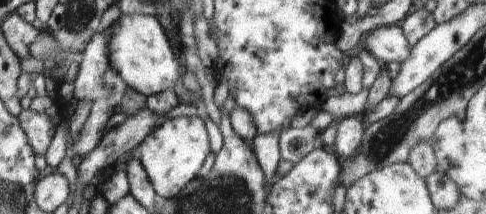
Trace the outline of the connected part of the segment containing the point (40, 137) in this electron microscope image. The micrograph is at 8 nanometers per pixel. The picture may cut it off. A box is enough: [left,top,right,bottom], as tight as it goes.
[18,111,56,157]

